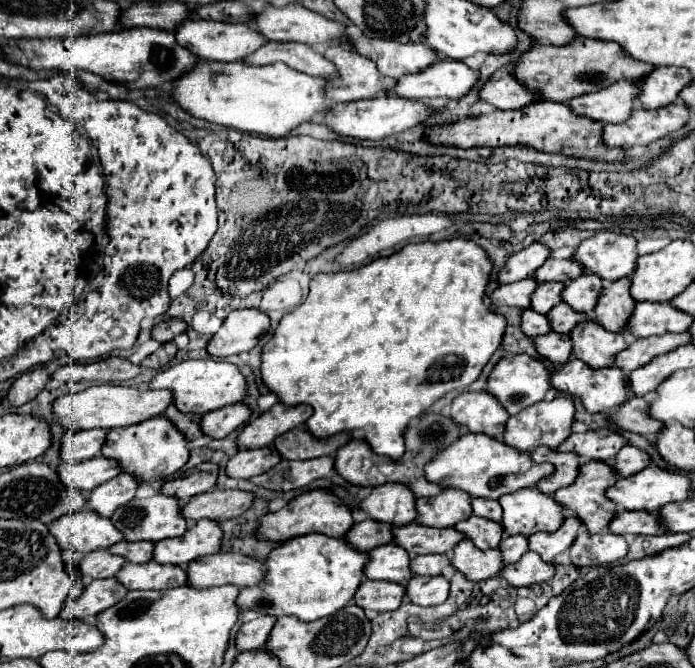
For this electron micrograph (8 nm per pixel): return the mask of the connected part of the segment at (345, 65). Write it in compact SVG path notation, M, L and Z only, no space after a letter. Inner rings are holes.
M326 49L326 57L338 65L340 77L330 77L330 101L350 103L386 95L396 87L392 77L382 77L376 63L352 49Z

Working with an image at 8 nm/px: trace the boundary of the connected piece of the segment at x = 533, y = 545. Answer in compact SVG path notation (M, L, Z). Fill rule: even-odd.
M566 517L560 525L558 531L554 533L534 533L528 537L528 551L534 551L542 557L542 561L550 563L552 557L556 557L558 553L566 551L572 543L574 537L578 533L578 527L582 523L578 521L578 517Z

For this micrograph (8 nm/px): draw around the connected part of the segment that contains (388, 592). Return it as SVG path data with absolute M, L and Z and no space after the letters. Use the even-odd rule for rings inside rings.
M364 579L354 595L354 603L362 609L394 611L404 601L404 587L392 581L370 581Z

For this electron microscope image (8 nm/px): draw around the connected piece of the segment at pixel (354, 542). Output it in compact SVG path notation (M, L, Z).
M364 519L360 523L354 523L352 529L344 535L344 539L348 541L350 547L354 547L356 551L360 553L366 553L378 545L386 545L386 543L392 543L392 537L390 537L390 529L392 525L382 525L378 521L370 521L370 519Z

